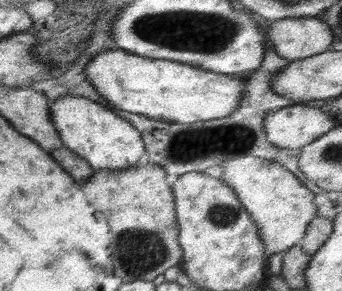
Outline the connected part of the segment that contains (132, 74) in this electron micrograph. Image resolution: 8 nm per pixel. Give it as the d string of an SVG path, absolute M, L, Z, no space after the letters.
M119 48L99 50L85 64L83 75L102 101L124 112L177 124L207 121L231 114L237 110L245 88L242 75L215 73L179 61L151 59Z

